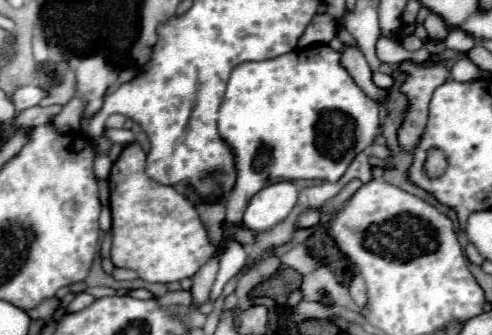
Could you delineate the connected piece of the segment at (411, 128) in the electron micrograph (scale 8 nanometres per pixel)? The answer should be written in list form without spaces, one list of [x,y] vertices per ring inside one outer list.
[[[404,61],[400,63],[400,71],[406,75],[406,81],[400,85],[400,91],[408,99],[408,109],[398,129],[398,145],[402,151],[412,153],[426,127],[430,97],[434,89],[450,77],[450,67],[444,63],[424,65],[414,61]]]

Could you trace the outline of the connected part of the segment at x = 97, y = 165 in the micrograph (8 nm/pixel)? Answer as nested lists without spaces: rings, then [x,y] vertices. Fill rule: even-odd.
[[[99,155],[94,162],[94,172],[98,179],[107,180],[111,172],[113,162],[108,155]]]

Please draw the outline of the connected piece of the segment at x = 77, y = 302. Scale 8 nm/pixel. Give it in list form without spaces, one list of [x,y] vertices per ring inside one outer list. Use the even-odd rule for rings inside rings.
[[[78,293],[78,295],[74,297],[74,301],[68,305],[66,313],[78,313],[78,311],[86,309],[92,301],[94,301],[94,297],[92,297],[92,295],[88,295],[88,293]]]

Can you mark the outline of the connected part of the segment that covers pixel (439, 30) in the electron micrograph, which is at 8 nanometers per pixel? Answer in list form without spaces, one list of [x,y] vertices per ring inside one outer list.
[[[430,15],[424,21],[424,27],[426,27],[426,31],[428,31],[430,37],[436,37],[436,39],[446,37],[446,27],[444,27],[444,23],[442,23],[442,19],[438,15]]]

